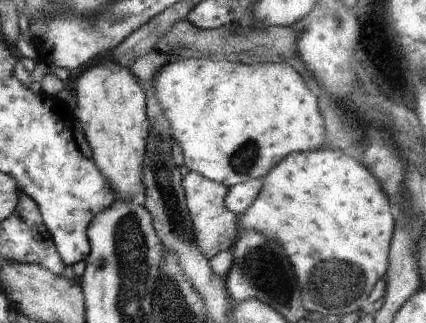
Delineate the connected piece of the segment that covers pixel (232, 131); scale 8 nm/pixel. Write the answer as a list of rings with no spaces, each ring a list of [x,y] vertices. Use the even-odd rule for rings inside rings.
[[[177,58],[160,68],[154,81],[154,92],[173,132],[173,140],[182,148],[184,166],[227,187],[265,177],[289,154],[315,151],[326,146],[317,96],[289,64],[270,60],[248,65],[209,58]]]

